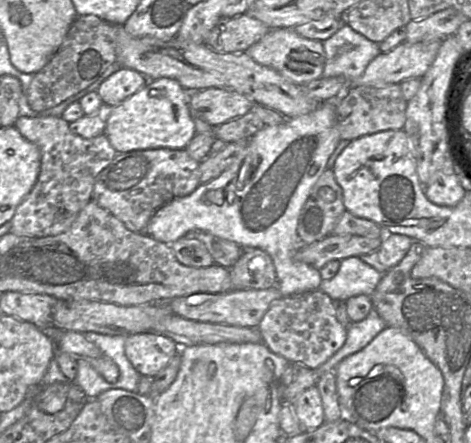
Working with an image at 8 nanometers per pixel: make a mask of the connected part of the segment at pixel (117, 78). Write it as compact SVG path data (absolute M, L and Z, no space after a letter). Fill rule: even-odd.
M119 68L99 86L97 93L103 107L112 108L134 95L147 83L148 80L139 72Z

